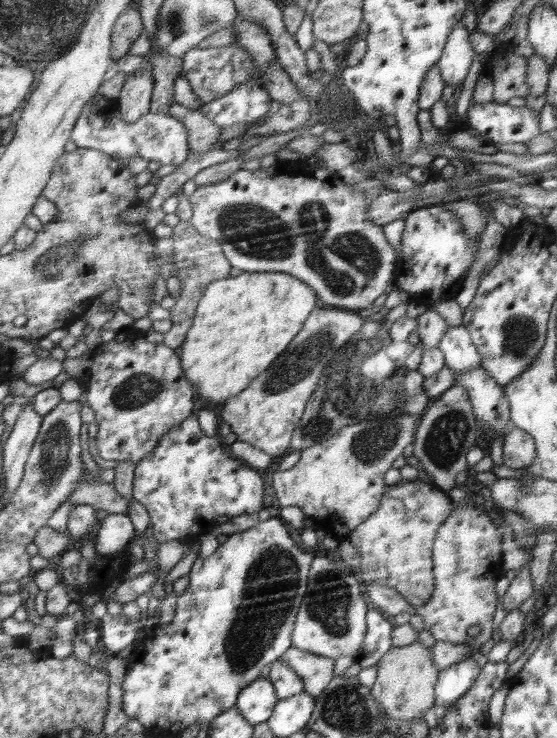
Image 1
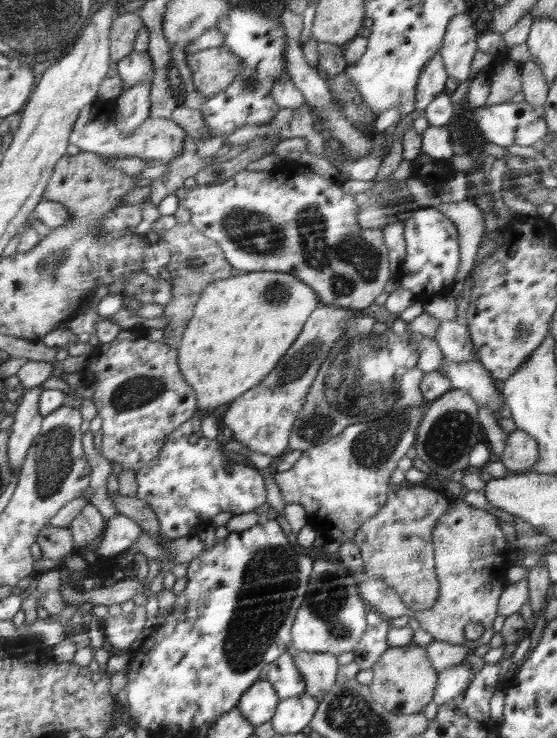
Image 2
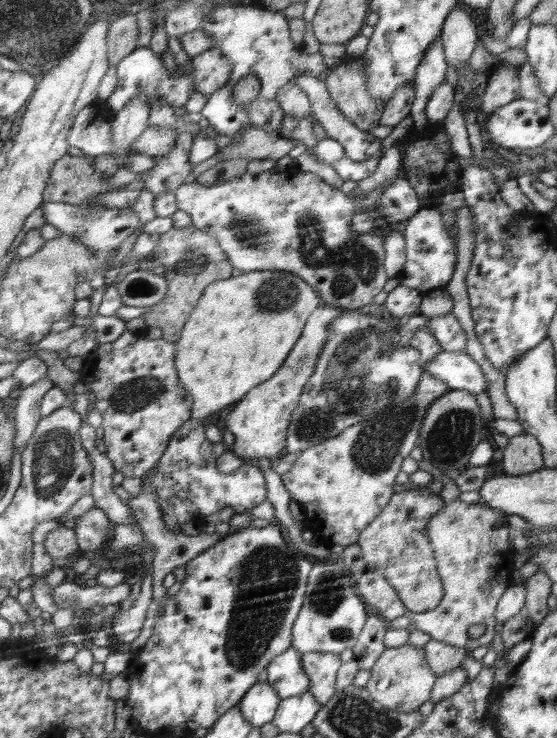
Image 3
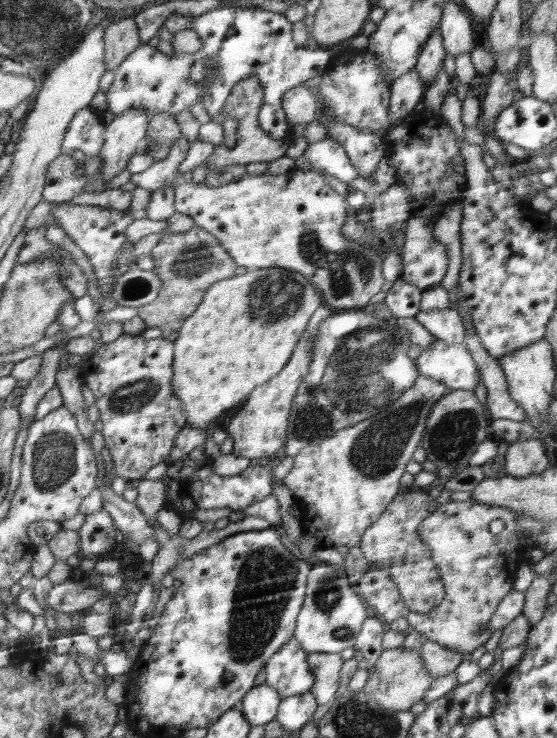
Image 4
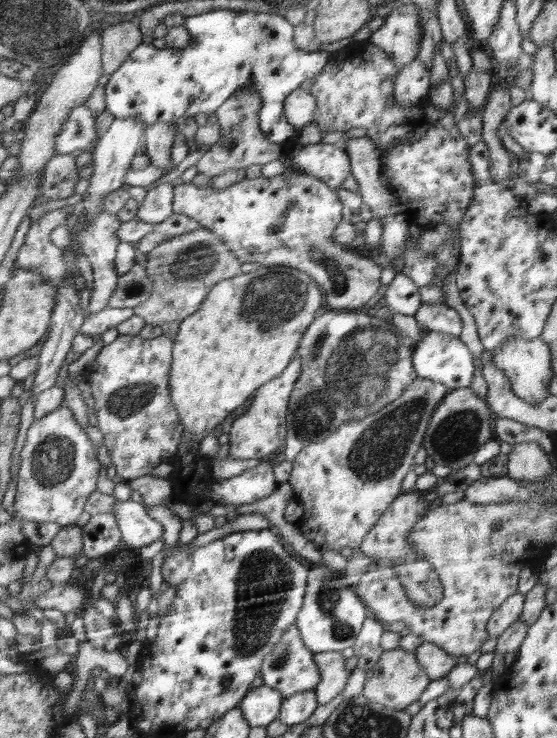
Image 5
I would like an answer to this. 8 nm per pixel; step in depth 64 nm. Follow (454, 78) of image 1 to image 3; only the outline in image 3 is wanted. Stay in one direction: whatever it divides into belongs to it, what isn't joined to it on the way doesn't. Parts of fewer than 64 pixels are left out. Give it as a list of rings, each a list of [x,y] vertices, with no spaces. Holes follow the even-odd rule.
[[[456,6],[451,10],[451,14],[447,16],[447,20],[443,24],[443,32],[441,33],[440,39],[443,44],[445,59],[447,64],[454,66],[454,70],[458,72],[458,78],[464,80],[462,74],[459,75],[460,70],[462,70],[462,64],[468,61],[476,45],[481,43],[476,33],[476,25],[469,13],[460,9],[460,6]]]

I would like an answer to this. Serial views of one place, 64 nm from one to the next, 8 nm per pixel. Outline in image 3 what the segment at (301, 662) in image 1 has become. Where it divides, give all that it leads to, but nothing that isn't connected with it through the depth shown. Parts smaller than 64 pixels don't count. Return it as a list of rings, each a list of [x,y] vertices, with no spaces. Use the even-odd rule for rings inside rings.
[[[304,653],[303,670],[310,677],[311,686],[307,690],[320,703],[324,704],[335,690],[337,670],[341,667],[340,655],[334,653]]]

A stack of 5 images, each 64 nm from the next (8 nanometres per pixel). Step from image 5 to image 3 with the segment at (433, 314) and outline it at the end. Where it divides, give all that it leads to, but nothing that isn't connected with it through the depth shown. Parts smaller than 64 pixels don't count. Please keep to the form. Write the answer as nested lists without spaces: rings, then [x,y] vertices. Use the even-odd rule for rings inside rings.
[[[450,312],[442,317],[426,317],[427,330],[436,338],[441,350],[449,352],[468,352],[467,335],[462,329],[460,322]]]

